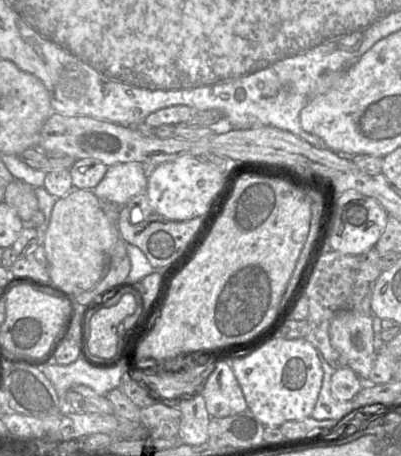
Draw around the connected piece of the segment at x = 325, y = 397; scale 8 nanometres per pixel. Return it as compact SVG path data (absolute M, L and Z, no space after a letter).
M321 353L317 354L323 371L323 378L321 389L311 413L311 417L317 420L340 420L354 410L353 402L351 400L339 401L332 395L330 381L335 370L328 364Z

